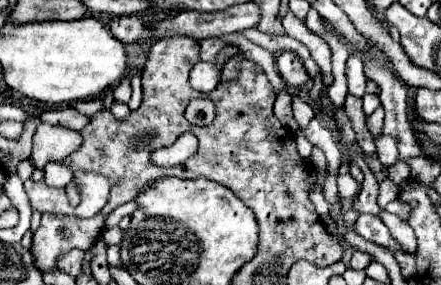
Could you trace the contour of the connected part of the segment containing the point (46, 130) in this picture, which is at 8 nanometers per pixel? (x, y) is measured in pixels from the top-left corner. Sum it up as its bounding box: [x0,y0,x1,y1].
[31,122,81,168]

